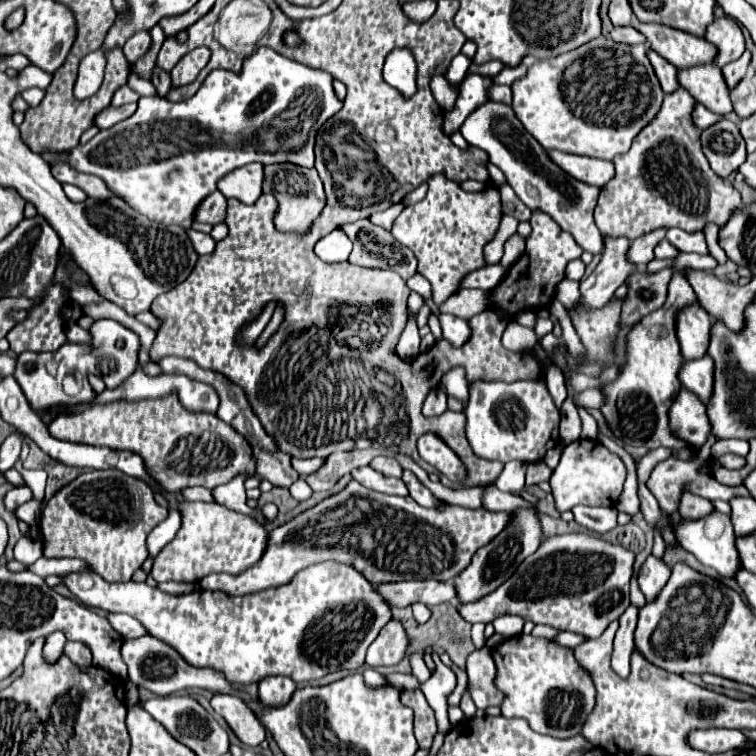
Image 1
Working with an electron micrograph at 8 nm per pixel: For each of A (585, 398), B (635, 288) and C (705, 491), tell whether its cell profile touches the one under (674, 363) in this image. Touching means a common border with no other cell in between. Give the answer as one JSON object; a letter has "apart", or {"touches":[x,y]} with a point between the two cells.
{"A":{"touches":[604,397]},"B":{"touches":[662,305]},"C":{"touches":[683,458]}}

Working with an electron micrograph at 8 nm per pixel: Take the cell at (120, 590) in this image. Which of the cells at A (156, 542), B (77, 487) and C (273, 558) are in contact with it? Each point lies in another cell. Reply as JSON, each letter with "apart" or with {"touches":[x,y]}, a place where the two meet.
{"A":"apart","B":{"touches":[108,581]},"C":{"touches":[292,579]}}

